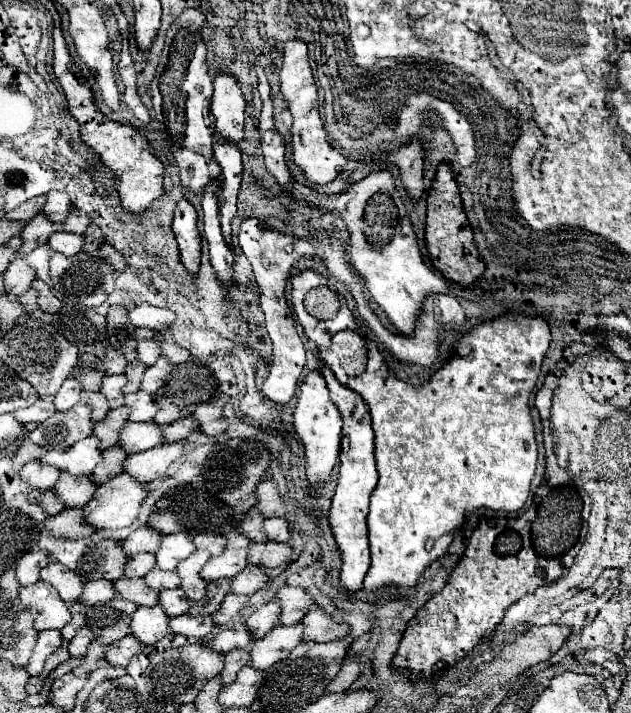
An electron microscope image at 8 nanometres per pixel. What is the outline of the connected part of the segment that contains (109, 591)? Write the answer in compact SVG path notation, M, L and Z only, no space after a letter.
M96 579L84 585L84 593L80 595L80 603L82 605L96 605L96 603L104 603L110 601L114 597L114 587L110 581L106 579Z

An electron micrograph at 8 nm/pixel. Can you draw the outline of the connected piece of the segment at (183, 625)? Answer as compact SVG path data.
M178 615L170 619L170 629L172 633L184 635L184 637L194 637L194 639L204 639L210 631L214 631L214 621L212 615Z

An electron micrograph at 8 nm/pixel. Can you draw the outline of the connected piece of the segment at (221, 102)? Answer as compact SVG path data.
M216 73L212 111L216 117L216 139L230 139L232 143L242 141L244 129L244 95L232 73Z

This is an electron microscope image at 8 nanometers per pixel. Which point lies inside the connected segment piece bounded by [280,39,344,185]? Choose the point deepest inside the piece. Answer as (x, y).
(321, 163)

